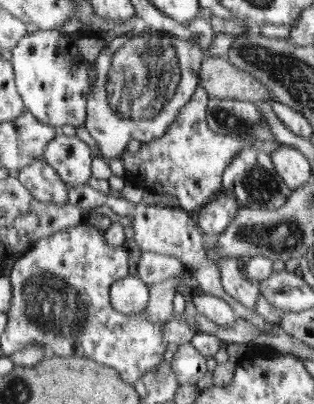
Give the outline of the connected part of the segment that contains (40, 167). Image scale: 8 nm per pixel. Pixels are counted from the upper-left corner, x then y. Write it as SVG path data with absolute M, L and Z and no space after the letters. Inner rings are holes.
M37 159L28 167L21 169L18 179L32 192L32 196L44 202L60 206L68 204L68 187L58 175L55 167L46 159Z

